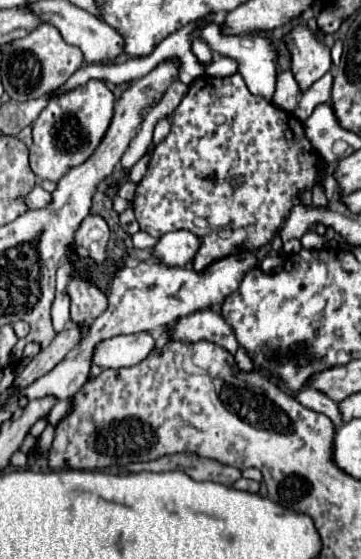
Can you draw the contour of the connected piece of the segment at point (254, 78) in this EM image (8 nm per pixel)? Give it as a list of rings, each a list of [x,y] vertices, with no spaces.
[[[212,22],[206,24],[198,30],[198,36],[204,36],[204,40],[208,42],[208,46],[224,56],[230,56],[238,62],[238,72],[242,74],[248,90],[256,96],[262,96],[264,100],[272,100],[274,96],[274,88],[276,88],[276,72],[278,72],[278,64],[276,64],[276,52],[272,50],[272,44],[268,38],[258,36],[258,34],[248,34],[248,36],[222,36],[220,32],[220,24]]]

